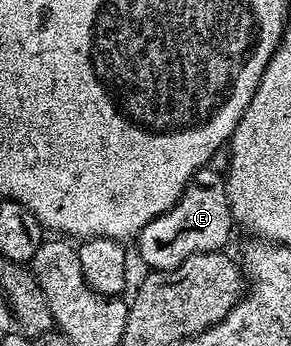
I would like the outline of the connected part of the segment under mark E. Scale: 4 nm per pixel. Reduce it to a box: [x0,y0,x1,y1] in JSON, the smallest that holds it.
[135,168,235,271]

